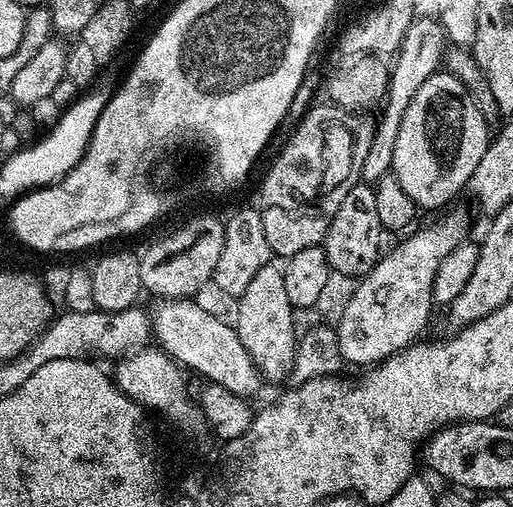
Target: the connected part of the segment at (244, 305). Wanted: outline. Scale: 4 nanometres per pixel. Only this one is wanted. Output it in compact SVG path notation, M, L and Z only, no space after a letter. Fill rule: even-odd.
M274 263L266 264L252 277L251 284L237 298L236 321L234 328L244 349L252 357L263 380L283 382L292 366L297 353L298 331L294 323L295 308L292 307L285 292L281 268Z

